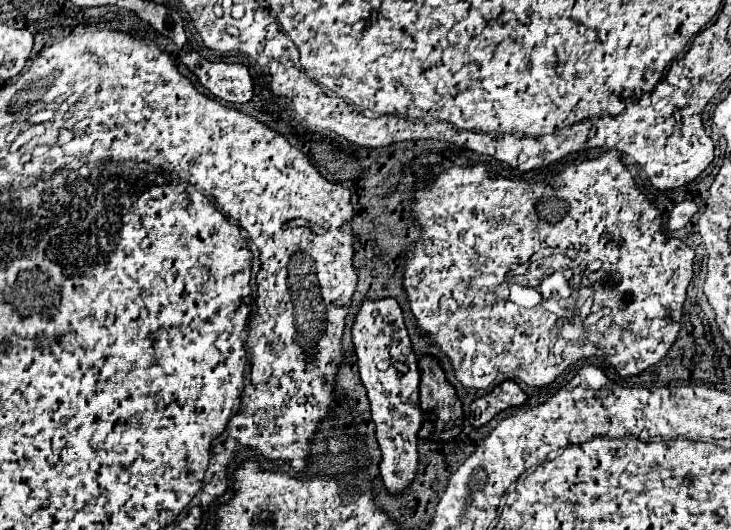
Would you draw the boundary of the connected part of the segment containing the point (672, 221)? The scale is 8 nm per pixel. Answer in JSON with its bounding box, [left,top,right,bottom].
[667,201,699,231]

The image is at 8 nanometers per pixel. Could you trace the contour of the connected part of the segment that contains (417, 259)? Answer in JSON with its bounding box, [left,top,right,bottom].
[403,152,695,389]

